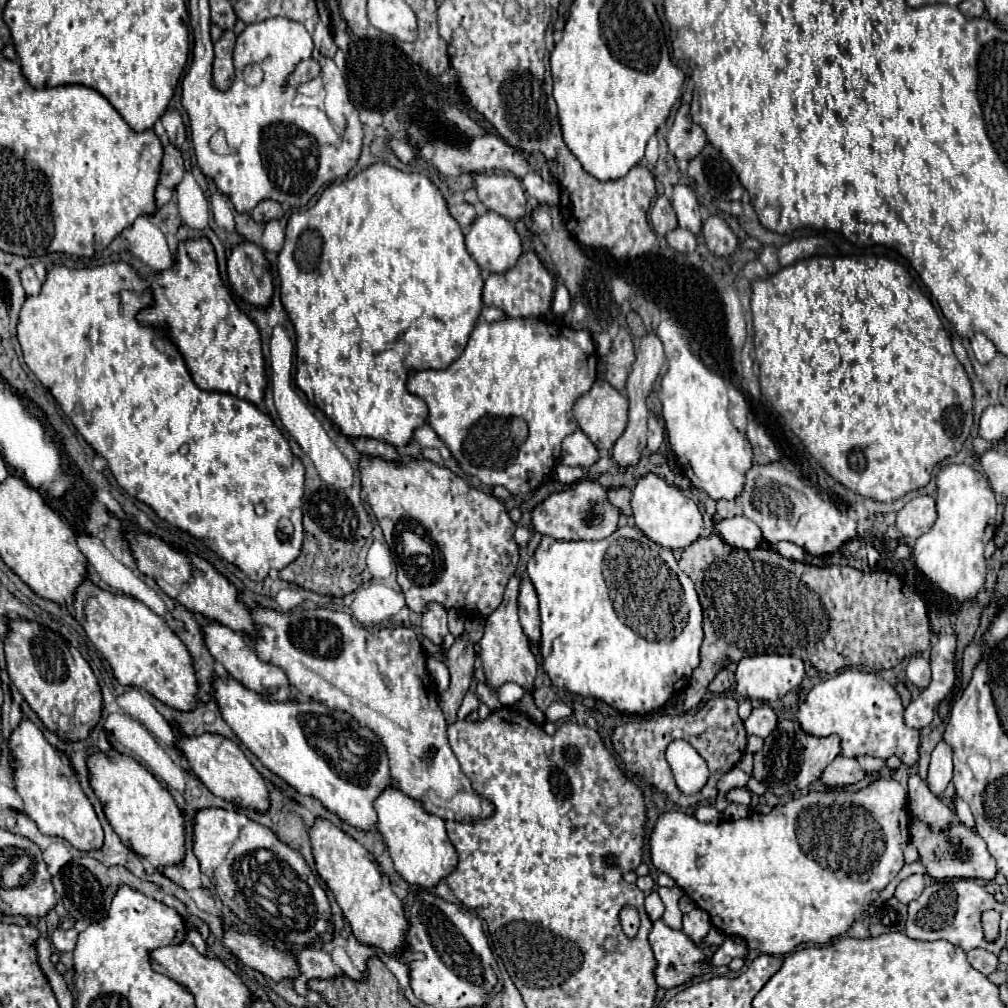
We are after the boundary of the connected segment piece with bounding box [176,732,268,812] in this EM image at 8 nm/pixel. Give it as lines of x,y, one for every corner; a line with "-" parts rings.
176,732
176,744
184,758
188,760
190,772
218,798
224,798
226,802
232,802
242,808
252,808
258,812
268,810
268,788
264,778
258,774
258,770
250,764
250,760
244,756
244,752
228,738
220,734
204,732
200,736
186,736
182,732

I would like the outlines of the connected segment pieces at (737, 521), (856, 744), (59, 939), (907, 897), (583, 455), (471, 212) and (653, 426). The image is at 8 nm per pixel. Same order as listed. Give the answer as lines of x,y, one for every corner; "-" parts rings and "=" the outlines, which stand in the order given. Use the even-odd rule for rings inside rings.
736,516
730,520
718,520
716,530
726,544
734,548
742,548
742,550
754,550
766,542
760,528
744,516
=
844,670
834,678
818,682
800,702
794,720
810,736
836,734
842,740
842,754
856,758
868,754
880,760
898,756
904,764
918,760
918,730
904,724
904,708
898,692
878,674
=
56,928
54,934
52,934
52,944
56,946
58,952
72,952
74,946
76,946
76,928
70,928
70,930
62,930
62,928
=
912,874
912,876
904,878
904,880
896,886
894,896
896,896
902,904
908,904
908,902
916,900
916,898
922,894
924,886
926,886
924,874
=
580,428
562,442
562,456
560,456
562,464
588,468
596,460
598,460
598,450
=
456,204
456,206
450,206
450,214
460,222
460,226
462,226
462,230
464,232
468,232
468,228
472,226
472,222
474,222
474,218
476,218
476,210
474,210
474,206
472,204
=
650,414
650,420
648,420
648,450
656,452
662,444
662,440
664,440
664,426
662,426
662,422
658,422
658,418
654,414

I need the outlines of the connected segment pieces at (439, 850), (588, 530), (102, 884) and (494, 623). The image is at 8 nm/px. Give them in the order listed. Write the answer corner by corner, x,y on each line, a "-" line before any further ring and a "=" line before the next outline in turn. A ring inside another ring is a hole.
388,786
374,800
374,808
378,814
376,828
386,842
386,848
390,852
396,872
406,882
432,888
456,868
458,858
456,858
454,846
448,840
444,820
428,814
420,804
420,800
412,800
408,794
400,792
400,788
396,786
=
578,482
570,490
550,494
542,504
532,510
532,526
540,534
558,540
602,540
618,528
620,510
606,498
606,488
598,482
=
80,856
80,858
70,860
70,862
52,878
52,884
54,884
56,894
60,894
60,900
64,902
66,910
70,912
70,916
72,916
74,920
86,920
88,924
90,924
90,922
98,922
98,920
102,920
102,918
106,916
106,912
108,912
108,908
110,908
110,900
112,900
112,896
114,896
114,892
116,892
116,888
118,888
120,884
128,884
132,890
144,892
146,896
152,896
152,898
164,902
166,906
174,908
182,918
188,918
186,906
184,906
176,896
164,894
164,892
162,892
156,884
152,884
152,882
146,882
146,880
142,882
140,878
132,876
132,872
128,872
128,868
120,868
120,866
108,868
108,866
100,864
98,860
94,860
94,858
90,858
90,856
=
512,576
506,592
504,592
504,600
502,604
488,616
486,620
486,628
484,628
484,636
480,640
480,654
478,658
482,660
484,666
484,674
486,674
486,686
490,686
492,690
498,690
502,684
506,682
516,682
526,690
532,690
532,682
536,676
536,658
530,652
528,646
528,636
524,634
520,620
518,620
518,590
520,590
520,578

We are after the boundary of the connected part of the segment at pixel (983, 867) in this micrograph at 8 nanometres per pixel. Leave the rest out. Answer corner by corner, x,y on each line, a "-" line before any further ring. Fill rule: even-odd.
914,820
910,826
910,842
918,846
920,858
928,868
926,874
932,876
934,880
946,880
946,878
992,880
996,874
996,862
992,860
990,852
986,850
984,840
976,832
968,830
964,824
954,824
954,826
950,826
950,830
934,834
926,824
922,824
920,820
-
962,850
966,850
966,852
962,852

